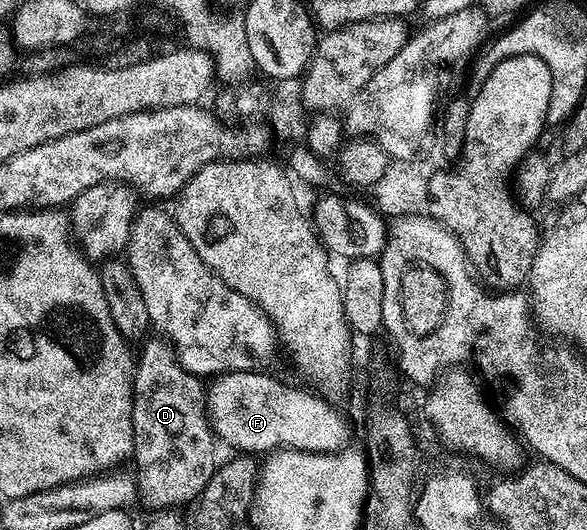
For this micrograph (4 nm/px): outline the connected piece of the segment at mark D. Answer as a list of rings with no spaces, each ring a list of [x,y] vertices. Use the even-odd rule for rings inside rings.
[[[155,338],[156,340],[145,339],[141,346],[140,352],[138,348],[138,359],[134,364],[132,373],[132,425],[134,426],[134,442],[132,443],[131,459],[136,460],[136,468],[134,467],[134,475],[138,481],[138,496],[144,504],[151,510],[172,510],[176,504],[184,504],[187,500],[195,501],[203,492],[204,487],[210,482],[210,478],[214,475],[218,467],[218,459],[216,460],[216,444],[217,437],[214,435],[208,413],[206,411],[206,384],[201,377],[195,376],[192,372],[186,371],[184,367],[177,361],[175,351],[170,347],[167,340],[163,338]]]

